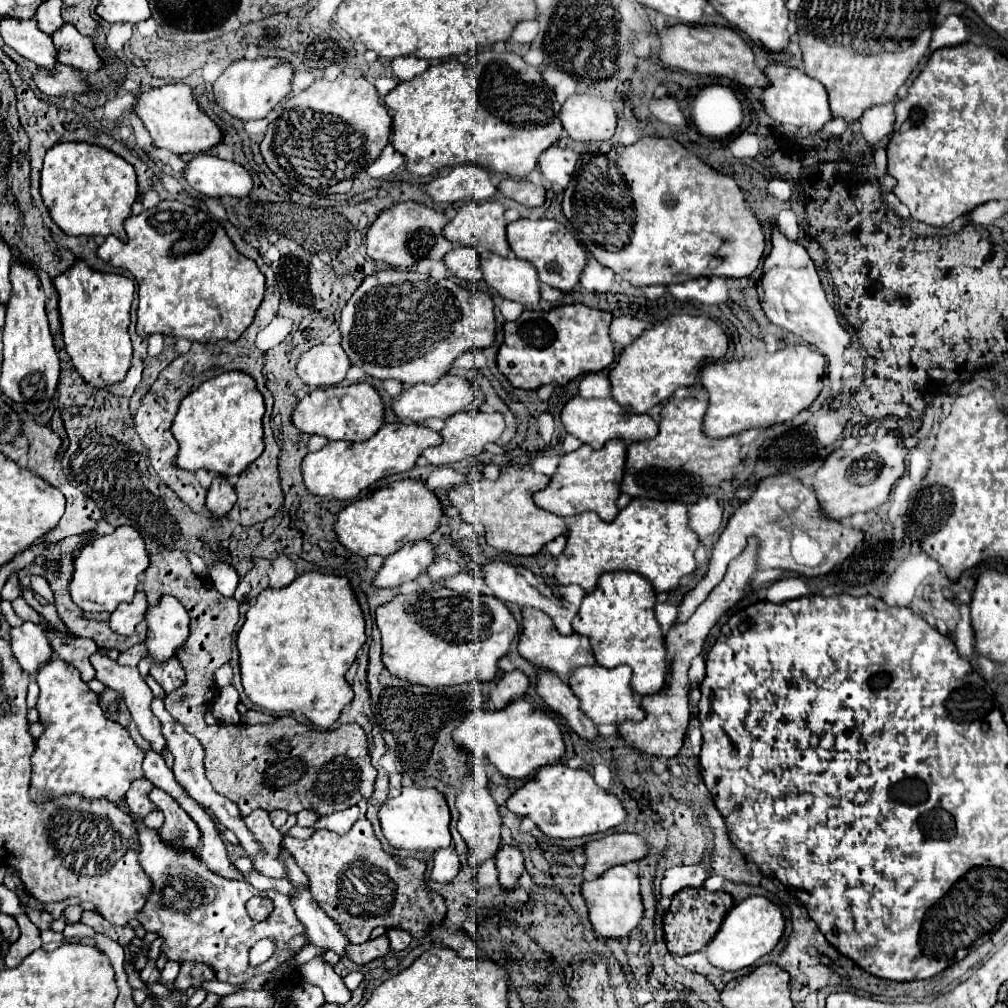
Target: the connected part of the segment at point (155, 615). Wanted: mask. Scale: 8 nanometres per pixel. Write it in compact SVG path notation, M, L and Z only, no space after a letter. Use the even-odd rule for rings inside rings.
M161 596L155 606L149 606L145 614L147 622L147 648L149 660L141 660L139 672L147 678L153 660L169 660L175 650L185 642L189 634L189 616L183 604L173 596Z

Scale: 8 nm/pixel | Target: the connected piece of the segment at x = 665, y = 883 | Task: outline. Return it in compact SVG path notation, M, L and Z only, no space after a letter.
M699 864L673 866L661 880L661 896L673 896L683 888L701 888L707 880L707 870Z

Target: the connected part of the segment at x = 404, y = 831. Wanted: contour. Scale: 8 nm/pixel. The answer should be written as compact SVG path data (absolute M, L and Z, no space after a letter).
M403 786L401 794L397 798L391 798L383 804L379 810L379 820L383 834L387 842L393 848L405 848L405 850L417 850L417 852L437 852L441 848L451 846L451 834L449 834L449 806L433 788L417 788L417 786Z

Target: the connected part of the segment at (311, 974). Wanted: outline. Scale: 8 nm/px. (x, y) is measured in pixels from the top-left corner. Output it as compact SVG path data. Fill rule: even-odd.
M323 954L315 956L313 960L305 962L299 968L301 976L305 982L315 984L323 990L325 1002L335 1002L335 1004L345 1004L351 998L351 992L347 990L347 986L343 984L343 978L339 974L335 974L333 966L329 966L323 958Z

